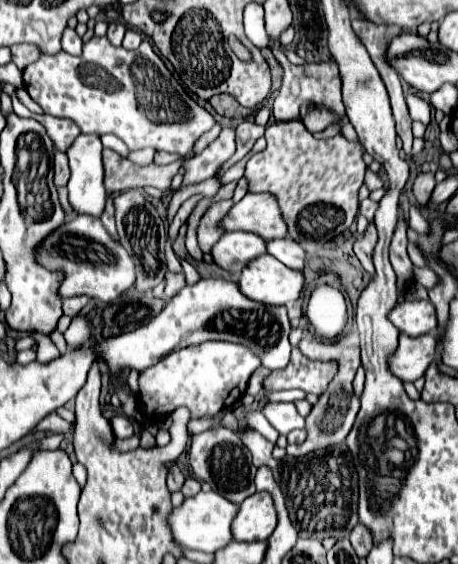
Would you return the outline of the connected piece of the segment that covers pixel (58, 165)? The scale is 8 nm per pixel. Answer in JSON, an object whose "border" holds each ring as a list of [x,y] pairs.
{"border":[[[55,152],[53,160],[53,170],[55,170],[55,186],[65,186],[69,180],[69,166],[67,166],[67,154],[65,152]]]}

